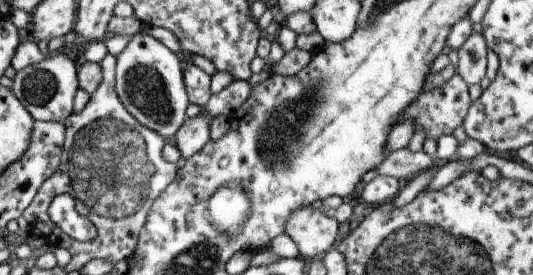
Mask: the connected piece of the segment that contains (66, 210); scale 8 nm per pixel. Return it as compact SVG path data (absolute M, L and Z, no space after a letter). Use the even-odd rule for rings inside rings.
M57 195L48 209L49 219L55 225L79 241L89 241L94 239L97 234L95 225L85 217L78 213L75 200L70 195Z

